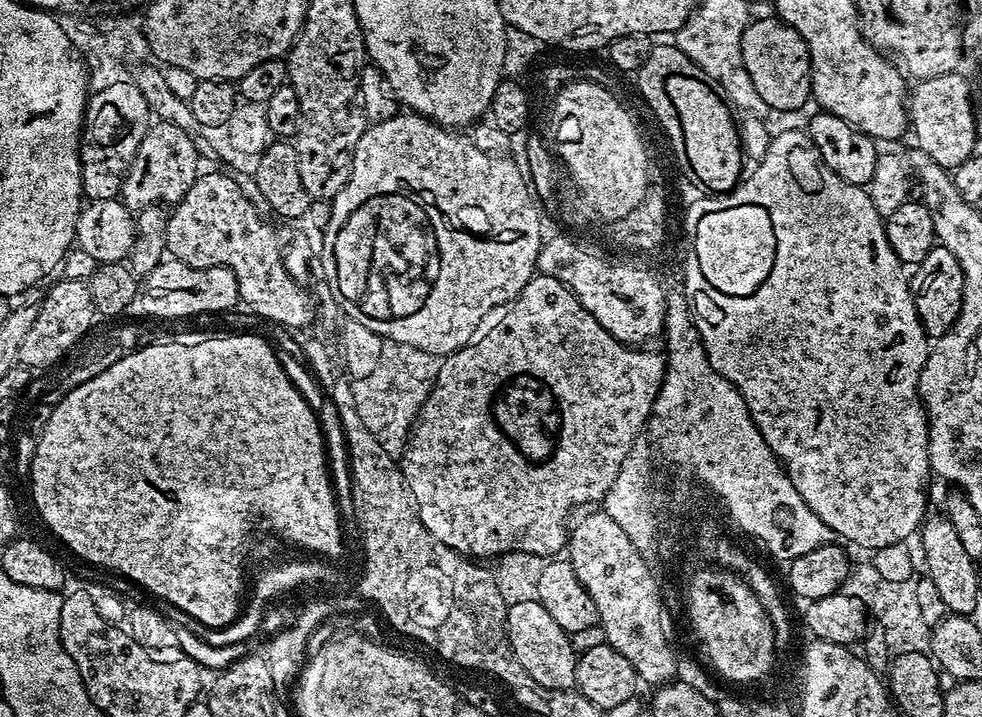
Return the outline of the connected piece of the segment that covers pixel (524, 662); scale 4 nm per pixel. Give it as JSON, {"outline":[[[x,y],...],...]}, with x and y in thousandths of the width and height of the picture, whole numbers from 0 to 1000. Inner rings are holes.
{"outline":[[[548,837],[518,844],[516,876],[524,921],[550,960],[579,964],[586,958],[589,911],[584,905],[579,883],[572,879]]]}

